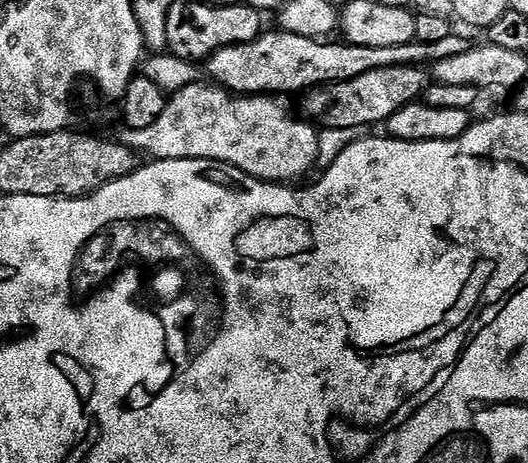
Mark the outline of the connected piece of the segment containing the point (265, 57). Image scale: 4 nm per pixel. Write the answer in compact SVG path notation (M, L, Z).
M264 31L257 39L240 45L230 45L225 49L219 49L205 62L207 73L212 77L218 88L232 95L246 95L258 97L260 95L283 95L279 93L306 94L308 89L319 89L322 85L336 85L345 83L349 79L357 79L357 75L365 75L369 71L377 71L381 67L397 67L398 65L417 65L420 67L430 66L441 59L453 59L453 55L465 55L473 48L472 42L458 37L458 32L453 31L447 39L438 40L437 43L421 43L417 40L409 43L401 43L401 47L357 47L348 45L346 40L338 39L316 39L313 37L302 37L282 31Z

